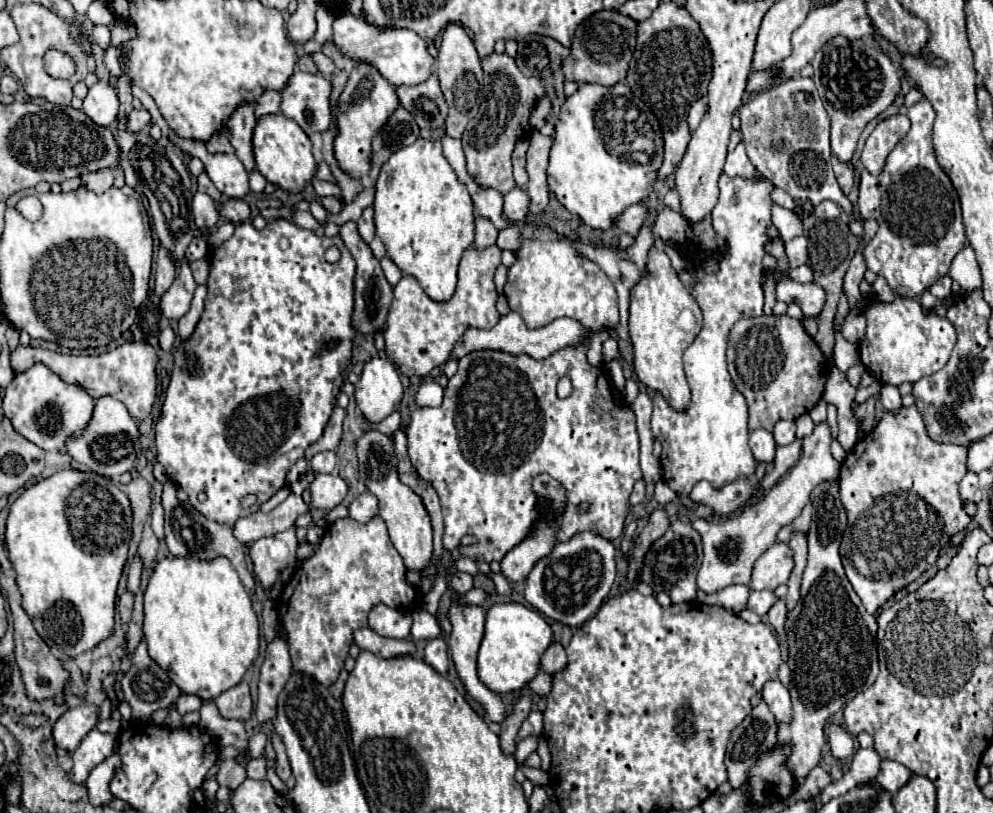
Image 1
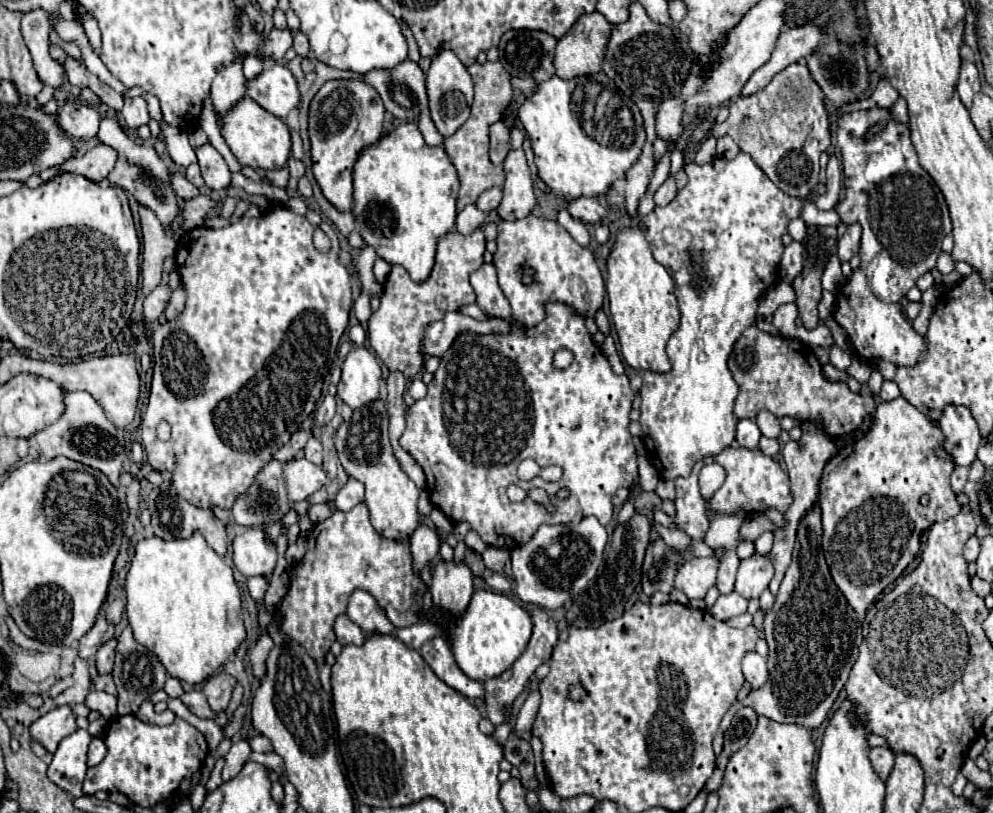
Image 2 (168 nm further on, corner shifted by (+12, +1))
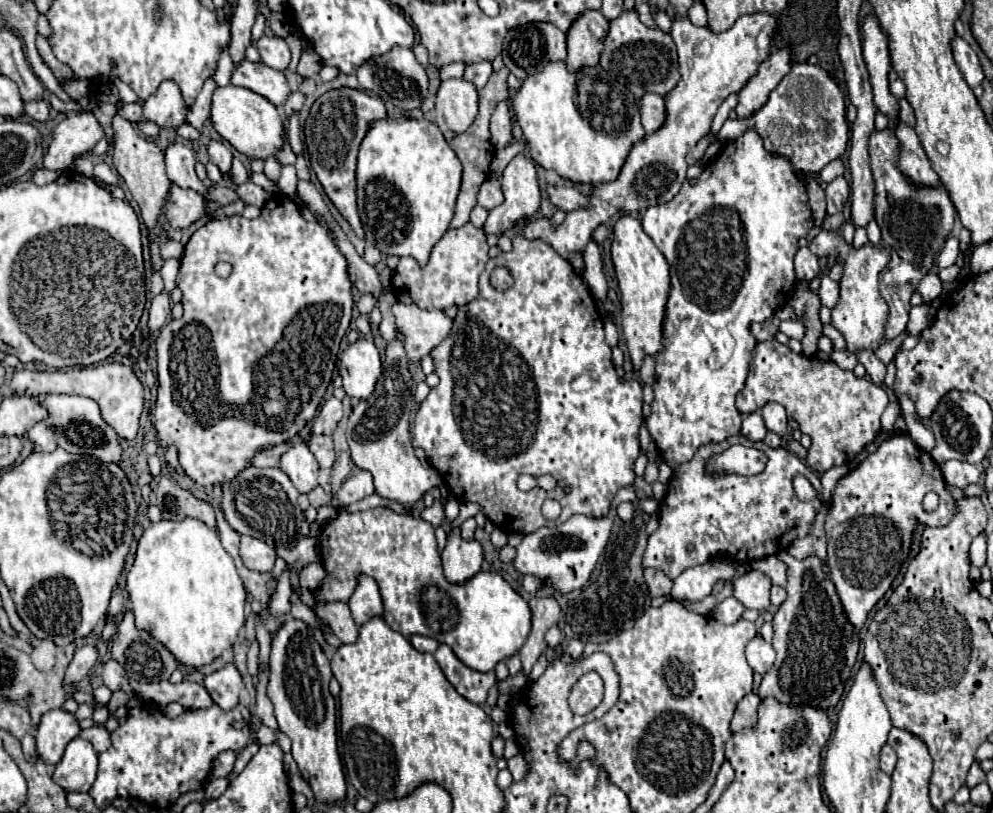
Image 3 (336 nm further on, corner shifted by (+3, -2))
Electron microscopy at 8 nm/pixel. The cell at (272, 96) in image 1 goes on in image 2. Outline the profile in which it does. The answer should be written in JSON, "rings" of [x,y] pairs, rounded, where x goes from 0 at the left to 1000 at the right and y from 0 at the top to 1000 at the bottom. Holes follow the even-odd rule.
{"rings":[[[246,70],[246,95],[258,97],[266,87],[266,77],[258,70]]]}

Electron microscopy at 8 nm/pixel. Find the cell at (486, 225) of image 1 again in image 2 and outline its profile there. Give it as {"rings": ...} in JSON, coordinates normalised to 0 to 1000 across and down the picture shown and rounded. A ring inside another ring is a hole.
{"rings":[[[469,252],[461,267],[459,267],[459,284],[465,289],[473,289],[473,284],[479,284],[481,279],[487,279],[489,264],[479,257],[479,252]]]}

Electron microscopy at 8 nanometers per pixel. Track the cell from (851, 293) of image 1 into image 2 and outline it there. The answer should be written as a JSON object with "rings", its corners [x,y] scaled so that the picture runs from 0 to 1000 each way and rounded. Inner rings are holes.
{"rings":[[[856,277],[852,289],[844,296],[844,319],[846,319],[846,323],[856,321],[858,314],[864,311],[864,304],[866,304],[866,279]]]}

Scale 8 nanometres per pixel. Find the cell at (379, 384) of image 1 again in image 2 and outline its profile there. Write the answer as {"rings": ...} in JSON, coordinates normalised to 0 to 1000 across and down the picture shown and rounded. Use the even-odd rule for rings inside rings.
{"rings":[[[367,427],[354,429],[344,449],[340,488],[354,503],[363,503],[383,488],[385,454],[381,442]]]}

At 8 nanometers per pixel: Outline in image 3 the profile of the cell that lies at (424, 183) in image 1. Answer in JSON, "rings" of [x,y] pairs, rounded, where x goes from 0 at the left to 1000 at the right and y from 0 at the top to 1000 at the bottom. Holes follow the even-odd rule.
{"rings":[[[392,143],[374,150],[360,192],[360,253],[370,288],[370,300],[374,300],[376,295],[386,312],[416,315],[422,322],[422,327],[428,327],[434,305],[452,280],[462,229],[464,199],[436,150],[418,145],[398,148]]]}

